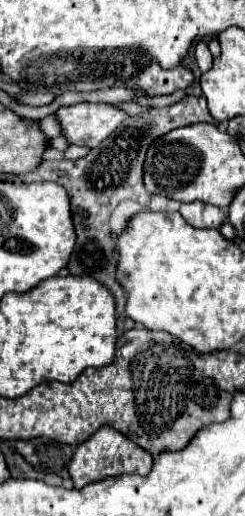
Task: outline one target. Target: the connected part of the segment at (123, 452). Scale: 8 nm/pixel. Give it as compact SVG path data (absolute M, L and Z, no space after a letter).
M102 426L94 436L90 436L88 440L84 440L82 444L78 444L70 464L68 464L68 472L70 478L74 480L74 488L84 488L90 482L98 482L110 476L120 476L120 474L140 474L146 476L152 470L152 456L150 452L146 452L144 448L138 448L138 444L134 444L130 438L122 436L122 432L110 428L110 426Z

